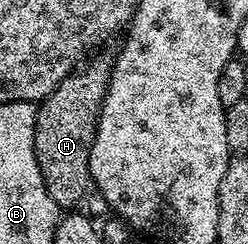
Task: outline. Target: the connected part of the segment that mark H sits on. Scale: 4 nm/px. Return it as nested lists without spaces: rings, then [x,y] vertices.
[[[104,50],[97,51],[87,63],[70,73],[48,97],[39,101],[36,109],[34,154],[46,182],[46,190],[61,210],[72,210],[80,206],[88,188],[90,192],[93,187],[90,150],[94,146],[96,127],[112,77],[113,63],[111,55],[107,56]]]

